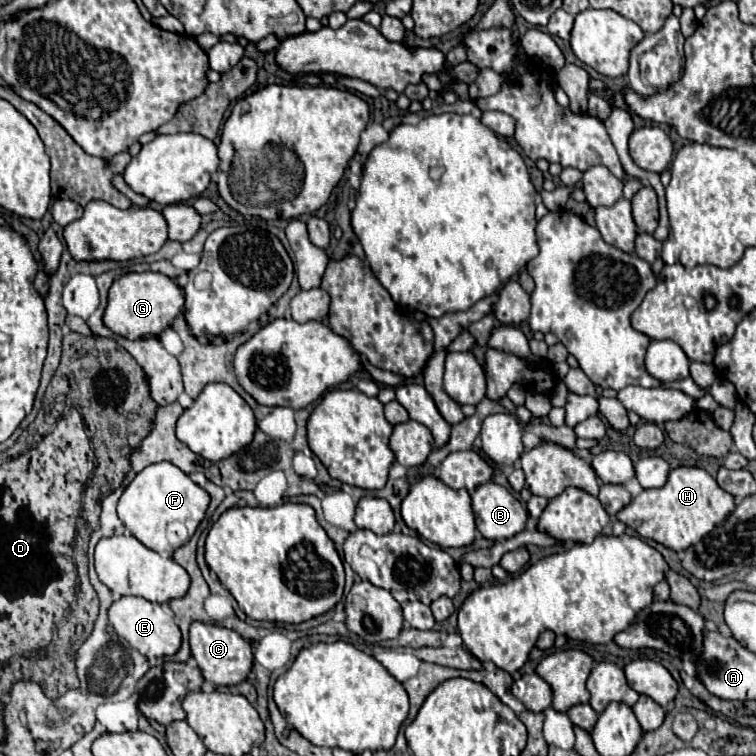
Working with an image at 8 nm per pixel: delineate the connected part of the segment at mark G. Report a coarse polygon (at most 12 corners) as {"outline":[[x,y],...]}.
{"outline":[[124,273],[104,325],[126,339],[158,335],[182,311],[162,273]]}

